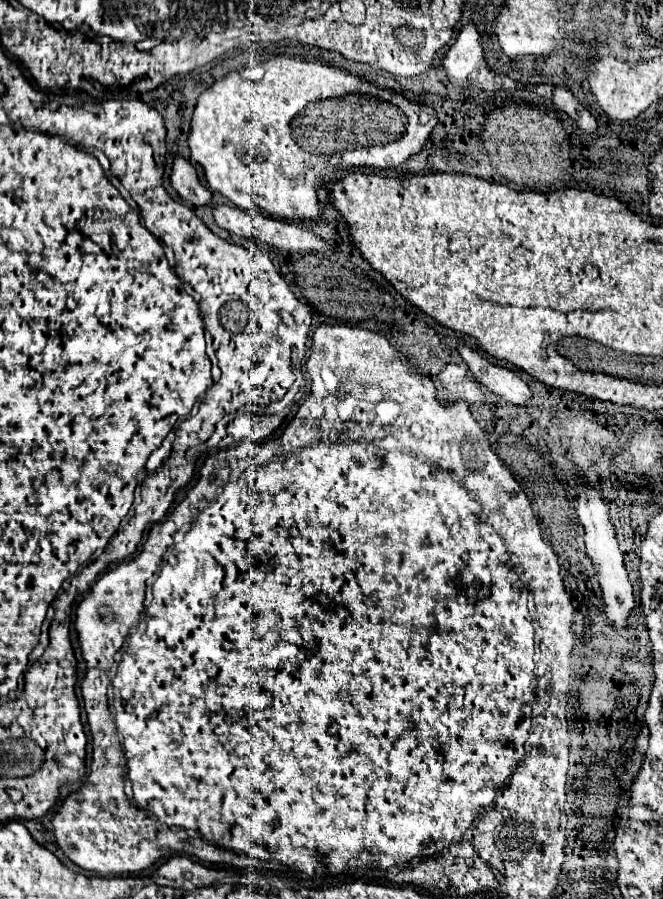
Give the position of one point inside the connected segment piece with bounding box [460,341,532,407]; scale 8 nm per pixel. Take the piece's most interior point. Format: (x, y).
(502, 381)

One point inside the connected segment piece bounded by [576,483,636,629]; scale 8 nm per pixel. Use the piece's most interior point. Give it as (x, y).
(600, 541)

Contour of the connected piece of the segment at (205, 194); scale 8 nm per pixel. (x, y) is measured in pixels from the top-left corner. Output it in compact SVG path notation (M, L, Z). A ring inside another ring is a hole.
M176 157L170 173L170 183L178 191L178 195L192 203L194 207L198 205L210 205L212 203L212 193L200 185L196 169L182 157Z

